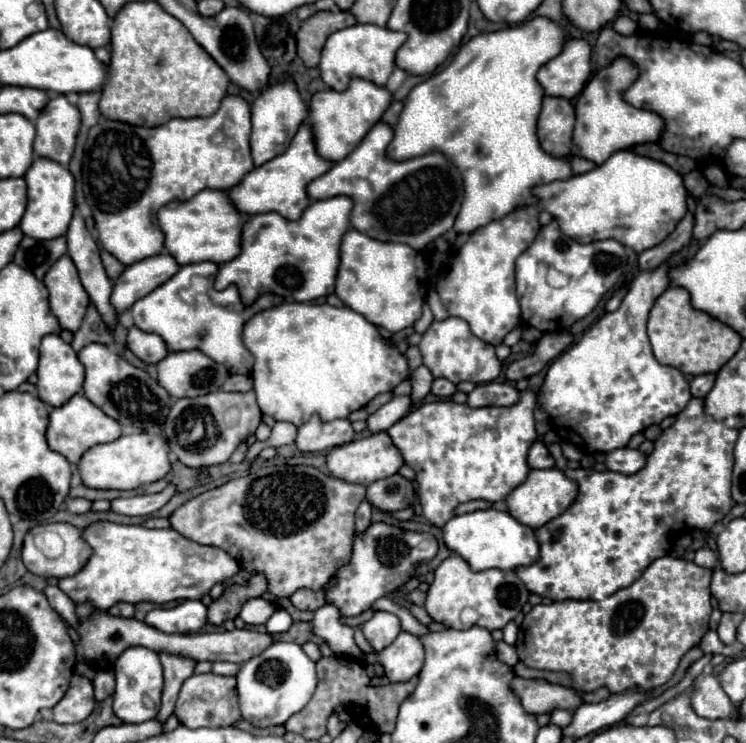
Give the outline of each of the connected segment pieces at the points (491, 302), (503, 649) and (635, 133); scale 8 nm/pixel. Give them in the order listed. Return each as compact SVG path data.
M538 206L518 208L506 218L474 230L468 242L446 262L438 278L438 294L448 314L466 320L472 334L492 346L502 344L504 336L522 322L514 284L514 262L532 244L538 230Z
M498 642L498 644L496 644L496 652L498 652L500 662L508 664L510 668L512 668L512 666L518 662L518 654L516 654L514 646L508 646L506 642Z
M616 58L610 66L594 72L576 102L576 126L572 156L592 160L594 164L606 162L616 150L628 150L638 144L658 142L664 132L664 120L660 114L650 110L638 110L624 100L624 92L638 80L640 72L630 58Z

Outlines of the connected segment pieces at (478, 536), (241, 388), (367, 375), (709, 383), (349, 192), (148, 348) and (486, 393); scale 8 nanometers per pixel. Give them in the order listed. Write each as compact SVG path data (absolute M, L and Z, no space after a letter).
M476 510L470 514L454 516L444 528L444 542L446 546L460 554L472 570L516 570L520 566L530 566L540 560L540 542L536 538L536 532L524 524L520 524L516 518L512 518L504 510Z
M234 374L234 376L230 376L230 378L224 382L222 388L228 390L228 392L248 392L248 390L252 388L252 380L250 380L250 376Z
M282 304L256 314L246 322L242 332L244 346L254 356L254 392L262 414L274 420L292 422L302 426L316 414L320 422L332 422L338 418L348 418L354 410L364 408L374 396L392 392L400 382L410 376L408 358L398 346L384 340L376 326L372 326L364 316L356 314L348 306L330 304Z
M702 374L702 376L694 376L692 382L690 382L690 392L694 398L704 398L712 386L714 386L714 380L716 376L714 374Z
M378 122L362 144L342 162L336 162L326 174L312 180L308 196L324 200L332 196L352 196L352 226L370 238L382 242L408 244L424 250L430 242L452 230L464 200L464 180L460 170L438 150L410 160L388 160L386 148L394 138L394 128Z
M136 326L128 330L128 348L146 364L158 364L168 354L168 348L158 334L144 332Z
M478 384L468 394L468 406L480 408L480 406L514 406L520 400L520 392L510 384Z

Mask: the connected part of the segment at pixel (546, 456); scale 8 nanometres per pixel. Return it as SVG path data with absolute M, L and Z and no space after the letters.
M534 442L530 452L528 452L528 464L530 468L554 468L556 460L550 456L548 448L544 442Z

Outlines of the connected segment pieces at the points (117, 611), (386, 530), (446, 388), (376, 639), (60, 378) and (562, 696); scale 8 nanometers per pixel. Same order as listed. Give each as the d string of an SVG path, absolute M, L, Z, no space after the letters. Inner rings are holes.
M120 602L120 604L112 606L110 610L106 610L106 614L110 614L110 616L122 616L122 618L132 618L134 616L134 604Z
M374 522L362 534L354 534L350 562L334 574L336 584L326 584L326 604L334 604L342 616L358 616L368 610L378 598L392 594L404 580L416 574L420 564L430 562L438 554L438 542L432 534L410 532L386 522Z
M438 378L432 382L432 394L438 398L450 398L456 392L456 386L446 378Z
M380 610L362 626L366 640L374 650L382 650L384 646L388 646L398 636L400 630L402 630L400 620L394 614Z
M48 334L40 344L38 366L38 396L52 408L64 406L74 394L82 390L84 366L78 360L74 348L60 336Z
M514 676L510 690L518 696L522 708L528 714L548 714L554 708L574 710L582 704L574 690L550 684L546 680L524 680L520 676Z

